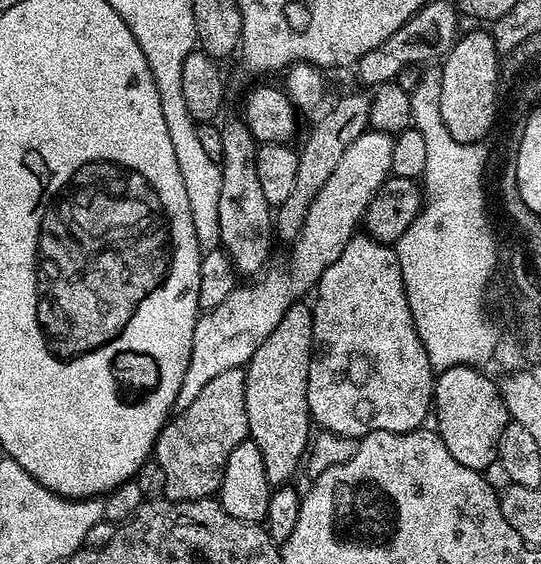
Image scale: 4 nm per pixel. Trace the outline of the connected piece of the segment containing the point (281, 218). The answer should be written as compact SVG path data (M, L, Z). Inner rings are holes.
M352 93L338 100L336 105L313 127L304 147L300 149L298 175L295 177L295 190L287 199L277 206L274 215L274 231L285 243L291 243L300 236L302 223L305 222L306 211L321 189L322 184L330 177L330 173L338 165L346 147L367 132L369 128L370 95Z

